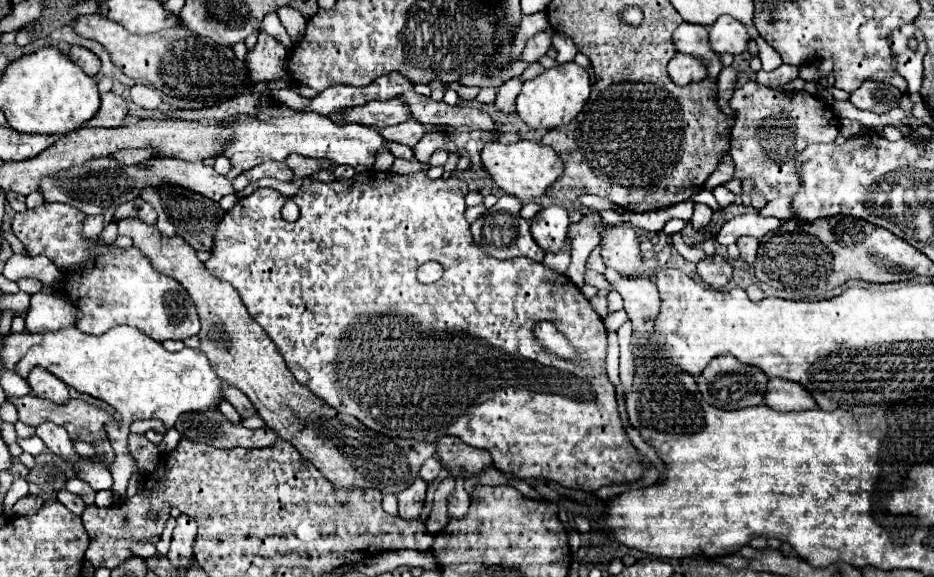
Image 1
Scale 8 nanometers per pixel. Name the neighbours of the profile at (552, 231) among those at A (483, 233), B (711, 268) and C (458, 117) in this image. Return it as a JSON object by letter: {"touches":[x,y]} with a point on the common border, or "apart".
{"A":{"touches":[533,238]},"B":"apart","C":"apart"}

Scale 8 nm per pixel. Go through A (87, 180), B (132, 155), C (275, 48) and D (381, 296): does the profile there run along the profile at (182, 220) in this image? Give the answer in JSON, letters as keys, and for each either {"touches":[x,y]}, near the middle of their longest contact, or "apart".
{"A":{"touches":[188,188]},"B":"apart","C":"apart","D":{"touches":[215,231]}}

